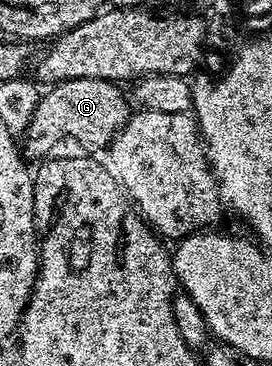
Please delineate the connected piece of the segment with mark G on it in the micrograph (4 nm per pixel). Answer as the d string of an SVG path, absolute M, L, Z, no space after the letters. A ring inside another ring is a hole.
M71 79L56 82L41 94L39 107L23 134L23 153L26 158L45 159L54 152L53 148L64 137L70 137L82 145L82 150L104 150L113 137L119 132L131 116L130 98L125 98L122 86L115 81L103 79ZM50 152L50 153L49 153Z

